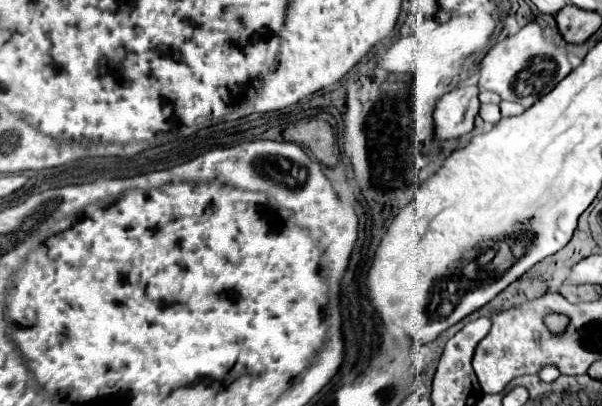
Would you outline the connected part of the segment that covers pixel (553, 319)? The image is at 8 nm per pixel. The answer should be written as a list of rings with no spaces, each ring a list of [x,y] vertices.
[[[551,314],[546,319],[546,324],[549,327],[550,330],[553,330],[553,332],[556,332],[556,334],[562,330],[565,330],[565,326],[567,326],[569,320],[565,315],[562,314]]]

